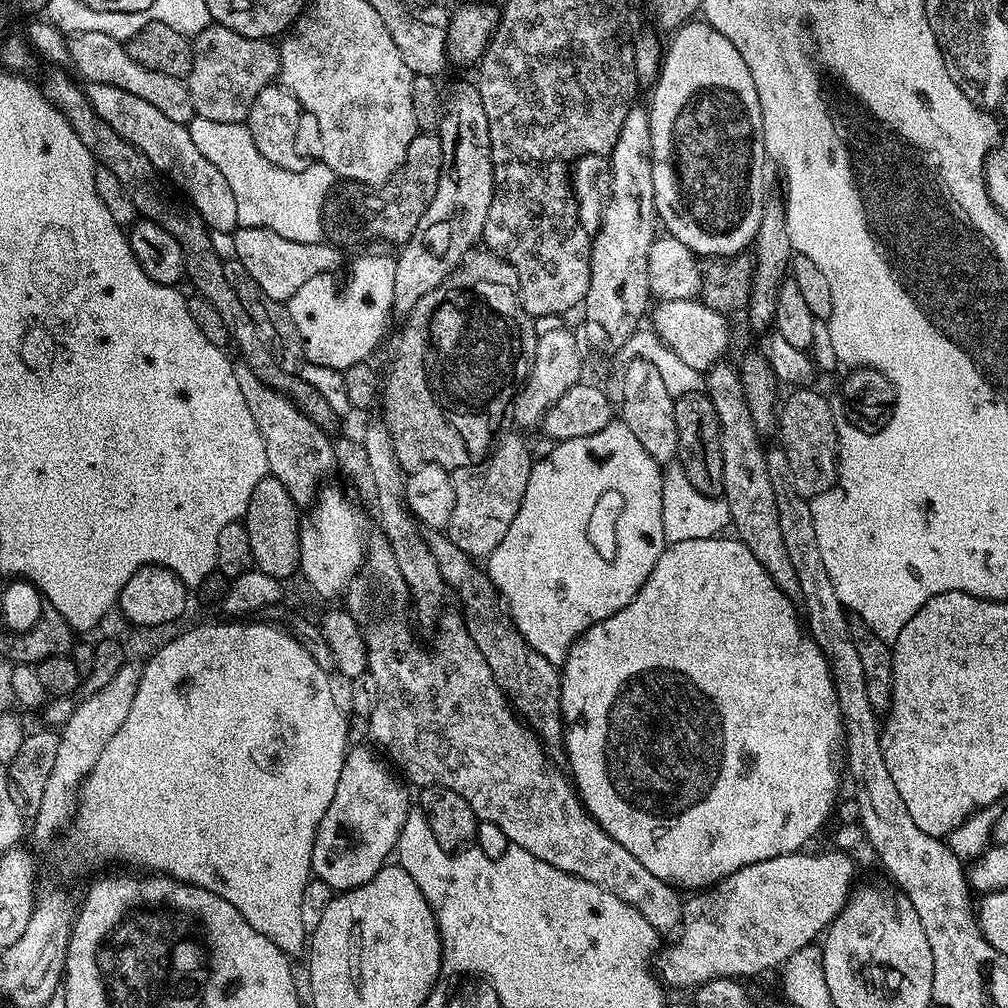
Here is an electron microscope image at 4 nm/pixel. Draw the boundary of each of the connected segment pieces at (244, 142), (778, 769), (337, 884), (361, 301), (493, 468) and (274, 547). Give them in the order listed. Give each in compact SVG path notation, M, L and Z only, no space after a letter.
M193 116L188 123L190 138L194 138L194 146L205 158L210 158L214 166L228 179L232 189L240 198L240 227L249 228L258 226L266 230L274 230L274 234L282 234L282 238L290 238L290 242L321 243L325 239L326 221L324 219L324 205L327 204L332 188L338 184L338 178L323 162L309 163L302 172L282 170L282 166L274 166L274 162L266 162L262 158L254 138L250 134L247 123L235 124L234 122L210 122L210 118Z
M708 537L669 543L658 558L650 578L646 578L646 582L640 587L635 598L610 618L587 628L581 634L580 639L572 643L572 648L560 668L560 689L562 690L560 701L564 715L562 748L563 751L568 751L568 764L572 767L570 776L574 781L574 787L580 801L587 808L588 813L598 822L598 826L602 826L602 830L606 830L606 834L610 834L610 838L614 838L614 842L626 846L626 850L630 850L630 854L634 854L634 858L638 858L638 862L642 862L642 866L646 866L646 870L650 870L650 874L654 874L654 878L662 878L662 882L672 885L677 890L685 890L684 888L707 890L712 885L720 883L730 874L734 874L754 862L766 862L766 858L789 856L791 852L801 851L807 845L804 843L827 822L828 815L831 814L832 807L836 804L836 795L840 792L840 776L842 780L841 769L840 772L836 769L836 744L838 748L842 740L844 719L840 717L840 700L836 697L836 686L832 681L832 670L828 666L828 659L824 657L820 647L812 641L811 635L806 631L805 625L798 615L798 608L793 597L787 596L782 590L778 590L774 578L770 578L770 574L766 574L766 570L762 570L762 562L758 562L758 558L754 558L754 554L750 554L750 550L741 540L724 539Z
M368 746L349 747L342 762L342 774L338 774L338 790L334 790L334 798L330 806L326 806L326 814L314 838L312 876L326 882L326 886L330 886L337 893L348 892L351 888L370 882L370 878L374 878L378 870L389 863L391 856L388 855L397 851L410 809L408 796L404 793L403 786L396 781L397 773L383 759L376 760L375 755L377 756L377 753Z
M360 256L352 264L348 289L340 292L336 276L323 272L310 278L290 297L286 305L304 343L304 360L317 368L343 370L365 363L383 338L384 319L393 315L395 259L388 256Z
M508 434L499 441L480 464L468 468L451 469L454 482L454 511L446 534L467 556L487 558L502 542L522 498L526 494L526 482L530 482L534 455L524 445L520 436Z
M269 475L262 482L258 482L258 486L254 486L254 494L250 494L250 506L242 523L246 534L250 534L252 562L257 569L281 582L287 581L287 576L297 575L300 567L302 512L290 498L282 482Z

